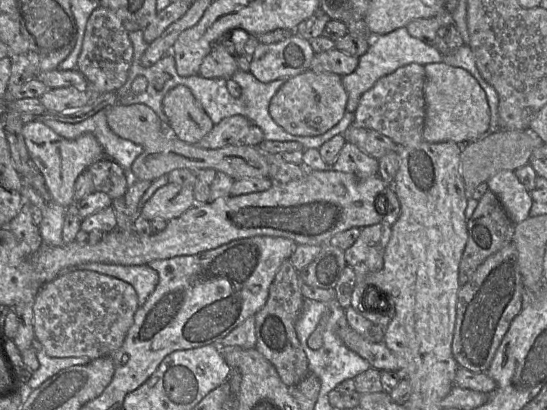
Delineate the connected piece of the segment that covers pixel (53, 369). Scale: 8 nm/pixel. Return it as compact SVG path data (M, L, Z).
M36 338L32 342L32 347L36 351L37 359L39 361L39 368L32 372L32 376L26 384L29 389L36 389L45 380L56 374L62 369L74 366L83 365L91 361L88 357L66 357L56 358L50 357L44 350L43 345Z

